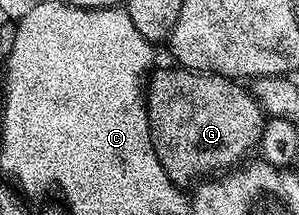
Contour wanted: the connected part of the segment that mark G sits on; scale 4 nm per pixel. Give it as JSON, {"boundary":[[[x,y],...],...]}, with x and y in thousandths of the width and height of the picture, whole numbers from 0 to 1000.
{"boundary":[[[602,307],[575,312],[528,312],[495,358],[485,507],[498,516],[498,605],[512,623],[518,716],[538,740],[559,828],[572,828],[572,847],[595,874],[619,884],[629,879],[629,856],[656,860],[689,828],[749,809],[803,767],[836,721],[829,707],[870,674],[893,530],[846,451],[843,423],[769,353],[736,353],[716,335],[639,335]]]}

